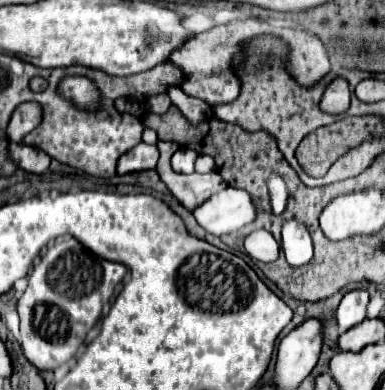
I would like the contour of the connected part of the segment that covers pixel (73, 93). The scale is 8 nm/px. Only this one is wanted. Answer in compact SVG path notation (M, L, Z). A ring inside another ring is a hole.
M79 76L65 78L61 82L61 94L65 94L67 100L73 100L81 108L87 108L87 110L99 108L97 90L93 88L93 84L87 78L79 78Z

